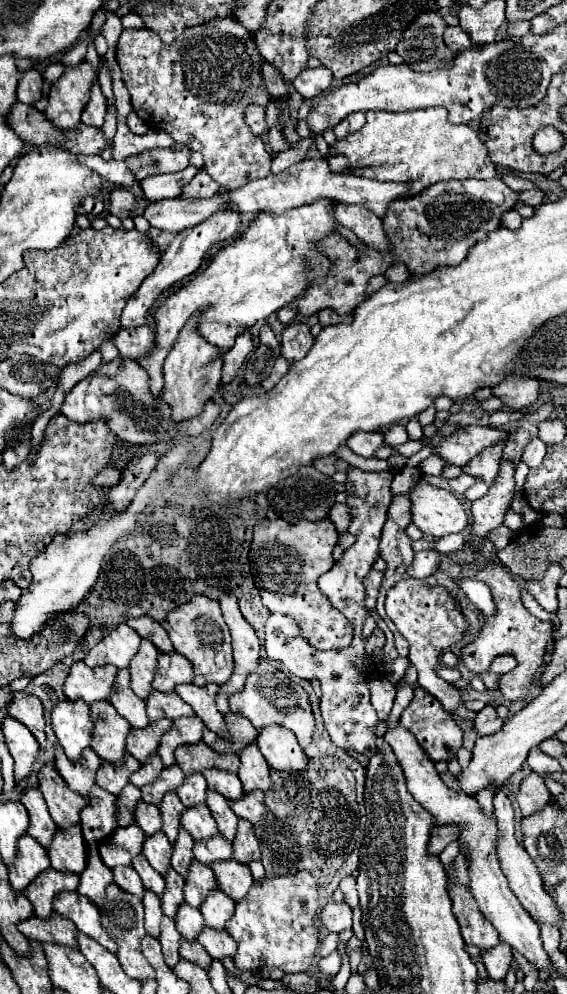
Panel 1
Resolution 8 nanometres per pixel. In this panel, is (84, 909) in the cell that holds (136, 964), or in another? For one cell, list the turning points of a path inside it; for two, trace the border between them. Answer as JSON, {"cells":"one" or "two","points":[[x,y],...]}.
{"cells":"two","points":[[101,910],[101,923],[104,925],[104,928],[110,933],[110,936],[112,936],[112,938],[114,938],[114,940],[116,941],[116,955]]}

